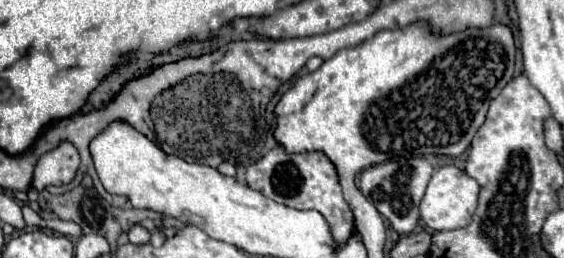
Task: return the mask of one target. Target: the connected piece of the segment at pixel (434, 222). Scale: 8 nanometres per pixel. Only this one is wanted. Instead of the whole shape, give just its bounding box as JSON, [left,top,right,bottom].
[419,166,479,230]

